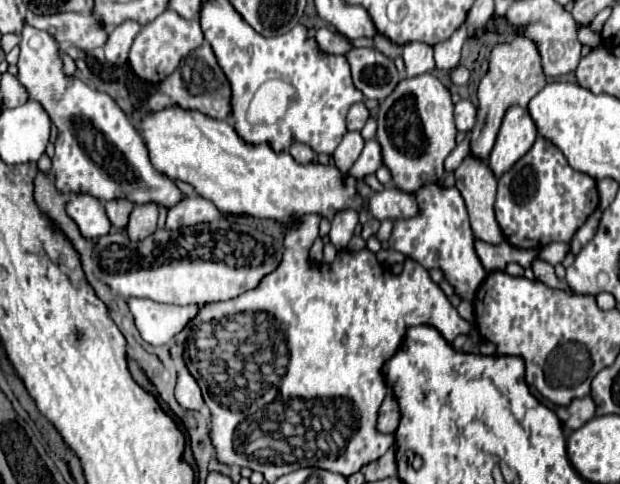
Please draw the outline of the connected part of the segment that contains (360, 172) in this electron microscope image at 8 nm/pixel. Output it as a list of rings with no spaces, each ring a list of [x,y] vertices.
[[[369,139],[369,141],[365,141],[365,147],[363,147],[359,159],[353,163],[353,167],[351,167],[351,171],[347,171],[347,175],[351,175],[359,183],[367,175],[373,175],[379,167],[383,167],[379,141],[377,139]]]

